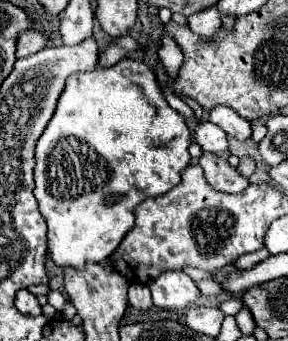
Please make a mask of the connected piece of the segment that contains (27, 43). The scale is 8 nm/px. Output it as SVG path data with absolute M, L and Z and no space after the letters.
M27 30L27 32L21 32L17 36L17 58L25 58L25 56L31 56L39 50L43 50L47 44L45 44L45 36L39 34L39 32L33 32L33 30Z

